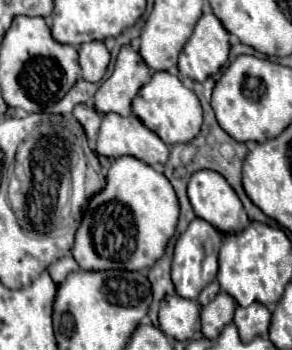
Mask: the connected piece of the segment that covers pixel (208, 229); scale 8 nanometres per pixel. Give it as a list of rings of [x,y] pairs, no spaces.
[[[199,217],[195,221],[191,221],[191,225],[187,227],[187,231],[177,239],[177,243],[175,243],[175,257],[173,257],[173,265],[171,265],[171,279],[173,279],[175,291],[181,297],[197,299],[199,293],[211,281],[215,281],[219,247],[221,247],[221,235],[219,235],[219,231],[213,225],[209,225],[207,221],[199,219]]]

